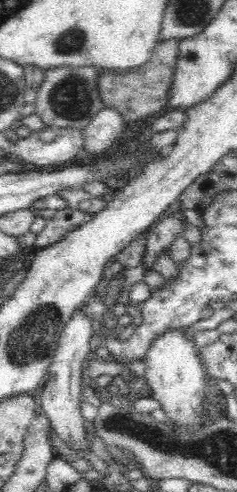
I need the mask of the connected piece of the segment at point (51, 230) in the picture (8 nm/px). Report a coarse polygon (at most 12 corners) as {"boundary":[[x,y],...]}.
{"boundary":[[59,209],[33,246],[48,247],[90,221],[93,213]]}

